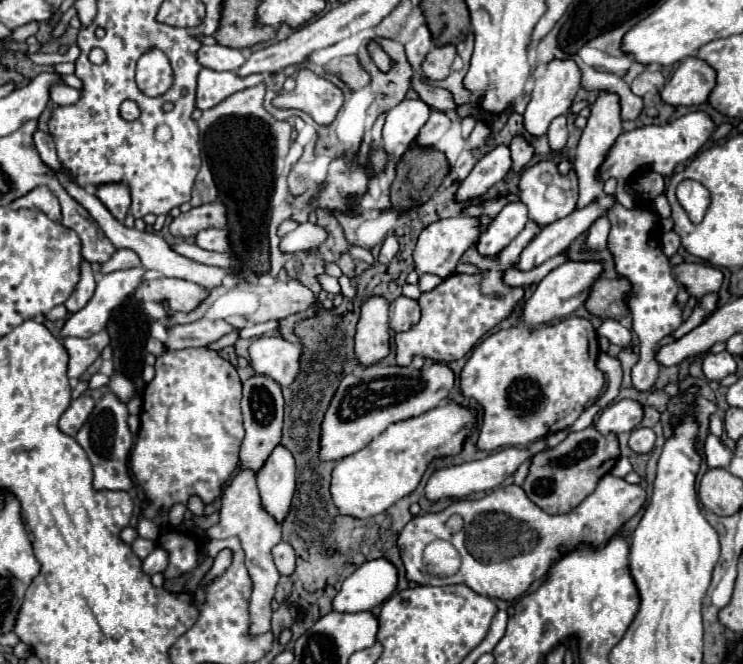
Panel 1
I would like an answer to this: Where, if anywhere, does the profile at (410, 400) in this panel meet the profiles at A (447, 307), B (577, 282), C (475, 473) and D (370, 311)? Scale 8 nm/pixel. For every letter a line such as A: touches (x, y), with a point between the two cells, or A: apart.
A: touches (442, 362)
B: apart
C: apart
D: touches (367, 366)

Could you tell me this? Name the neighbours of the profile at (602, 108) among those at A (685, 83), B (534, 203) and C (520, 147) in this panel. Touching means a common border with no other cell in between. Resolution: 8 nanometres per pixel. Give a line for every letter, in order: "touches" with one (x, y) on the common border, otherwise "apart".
A: apart
B: touches (577, 186)
C: apart

